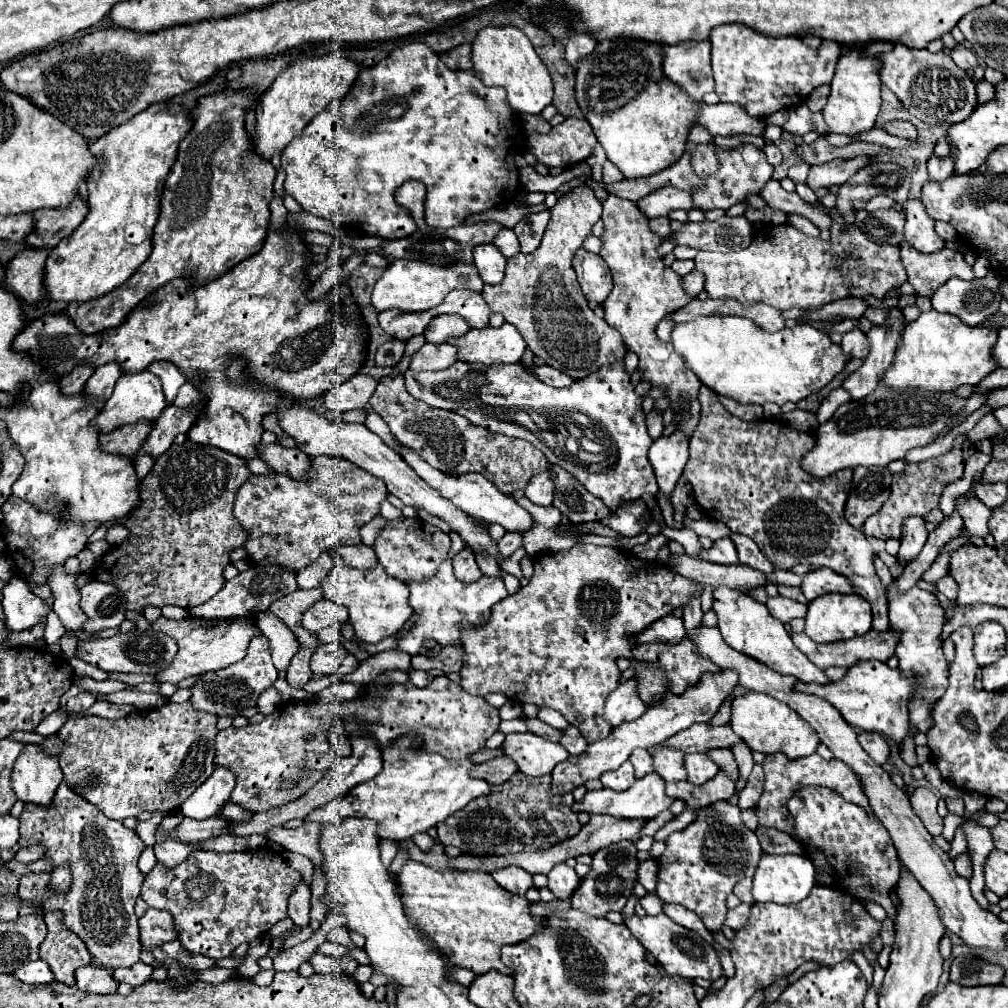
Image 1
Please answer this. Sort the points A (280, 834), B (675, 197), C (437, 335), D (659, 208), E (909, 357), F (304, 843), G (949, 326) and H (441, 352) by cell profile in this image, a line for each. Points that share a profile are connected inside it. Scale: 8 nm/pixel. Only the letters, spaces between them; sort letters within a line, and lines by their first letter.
A F
B D
C
E G
H

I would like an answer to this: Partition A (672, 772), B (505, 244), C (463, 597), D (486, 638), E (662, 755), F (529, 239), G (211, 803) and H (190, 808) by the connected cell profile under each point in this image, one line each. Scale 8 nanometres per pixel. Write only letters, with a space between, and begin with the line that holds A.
A E
B
C
D
F
G H

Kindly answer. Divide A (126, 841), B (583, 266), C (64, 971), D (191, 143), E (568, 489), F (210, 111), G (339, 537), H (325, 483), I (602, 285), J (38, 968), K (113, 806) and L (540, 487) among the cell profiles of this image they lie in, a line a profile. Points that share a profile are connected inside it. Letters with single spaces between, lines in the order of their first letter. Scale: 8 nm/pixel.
A
B I
C
D F
E
G H
J
K
L

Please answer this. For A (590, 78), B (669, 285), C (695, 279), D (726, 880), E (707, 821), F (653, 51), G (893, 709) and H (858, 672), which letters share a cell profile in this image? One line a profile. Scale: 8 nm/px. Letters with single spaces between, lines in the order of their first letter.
A F
B
C
D E
G H

